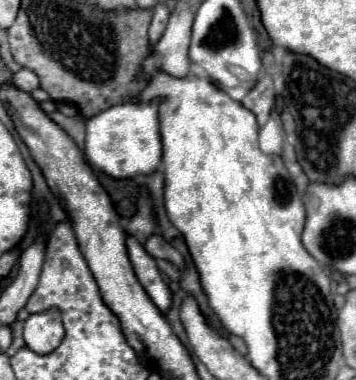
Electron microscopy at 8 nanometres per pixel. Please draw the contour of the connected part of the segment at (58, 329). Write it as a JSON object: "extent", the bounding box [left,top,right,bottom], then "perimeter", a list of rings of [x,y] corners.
{"extent":[23,309,63,355],"perimeter":[[[49,309],[43,313],[29,315],[29,319],[25,321],[23,339],[27,349],[35,351],[37,355],[53,353],[63,339],[63,323],[59,311]]]}

